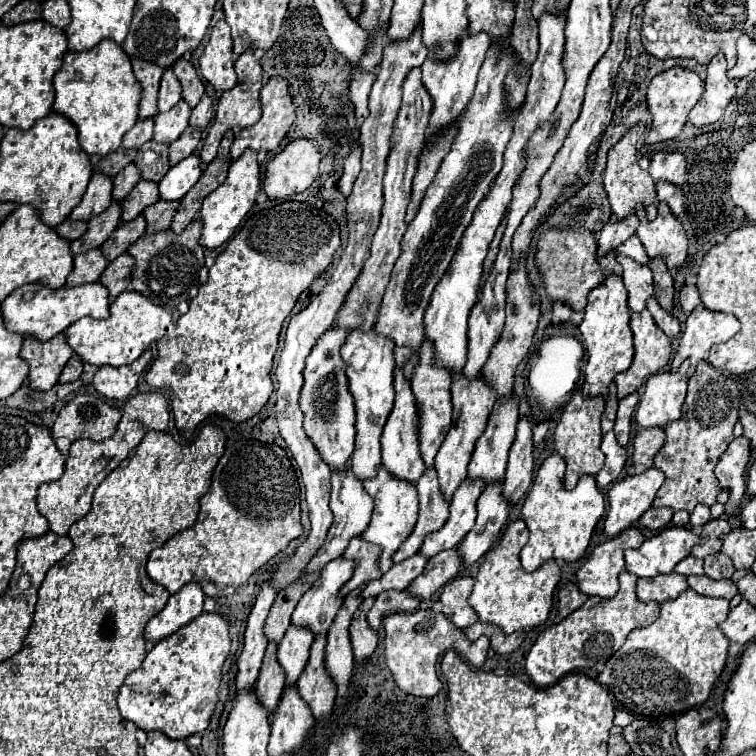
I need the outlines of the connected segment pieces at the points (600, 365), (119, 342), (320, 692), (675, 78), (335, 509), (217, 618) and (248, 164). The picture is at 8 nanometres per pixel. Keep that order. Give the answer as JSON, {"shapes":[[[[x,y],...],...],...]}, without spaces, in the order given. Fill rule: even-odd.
{"shapes":[[[[608,277],[600,287],[592,289],[588,295],[588,305],[584,309],[584,321],[580,323],[580,341],[586,347],[584,379],[590,385],[590,395],[606,395],[612,379],[626,371],[634,357],[632,331],[630,331],[630,309],[626,303],[626,289],[620,277]]],[[[136,291],[120,293],[110,307],[108,319],[96,321],[92,317],[82,317],[72,327],[66,329],[68,343],[82,357],[82,361],[92,365],[112,365],[112,367],[134,363],[144,353],[144,349],[148,349],[154,341],[162,337],[172,337],[176,333],[178,331],[172,315],[164,307],[154,305],[148,297]]],[[[316,637],[310,649],[310,661],[298,679],[298,693],[310,707],[314,719],[324,719],[332,713],[334,697],[336,697],[336,685],[332,677],[324,669],[324,647],[326,637]]],[[[672,67],[672,69],[664,71],[664,73],[658,73],[650,81],[648,93],[646,93],[648,111],[652,113],[652,129],[650,129],[648,137],[646,137],[646,143],[652,145],[652,143],[662,143],[662,141],[676,139],[682,133],[682,127],[684,127],[684,123],[688,119],[688,113],[698,103],[702,93],[704,93],[704,81],[694,71]]],[[[344,471],[344,473],[332,473],[332,493],[330,493],[330,509],[334,513],[334,523],[326,535],[324,545],[320,547],[320,551],[312,557],[312,561],[306,565],[302,575],[310,575],[310,573],[318,573],[324,569],[326,563],[330,563],[332,559],[340,557],[344,553],[344,549],[348,547],[352,537],[358,537],[370,523],[370,515],[372,515],[372,497],[368,497],[368,493],[364,491],[360,479],[356,479],[354,473]]],[[[200,613],[196,621],[190,621],[184,625],[184,629],[178,629],[172,633],[172,637],[166,637],[158,641],[146,655],[142,667],[124,681],[118,695],[118,709],[120,715],[136,727],[144,731],[162,731],[170,739],[186,739],[194,733],[200,733],[208,727],[208,721],[214,711],[216,695],[220,689],[220,671],[222,663],[230,651],[230,637],[228,637],[228,621],[218,613]]],[[[246,149],[240,155],[240,159],[232,161],[226,181],[204,199],[202,209],[200,209],[200,219],[204,221],[204,231],[202,231],[202,237],[200,237],[200,245],[208,247],[208,249],[220,247],[224,241],[228,241],[234,235],[236,227],[240,225],[244,215],[254,205],[256,195],[260,191],[260,183],[262,183],[260,181],[260,163],[258,163],[256,155],[258,153],[254,149]]]]}

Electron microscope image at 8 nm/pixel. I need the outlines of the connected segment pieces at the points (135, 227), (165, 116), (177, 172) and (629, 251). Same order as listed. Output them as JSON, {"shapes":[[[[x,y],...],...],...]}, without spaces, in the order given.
{"shapes":[[[[138,215],[132,221],[120,223],[114,233],[108,237],[108,241],[102,245],[102,253],[106,255],[108,261],[114,261],[116,257],[124,255],[128,251],[128,247],[146,233],[146,219],[142,215]]],[[[180,99],[170,111],[166,113],[158,113],[154,117],[154,139],[158,143],[166,143],[170,145],[174,139],[178,139],[182,135],[182,131],[188,127],[188,119],[190,119],[190,105]]],[[[198,153],[188,155],[188,159],[182,159],[170,171],[164,175],[164,179],[158,183],[160,189],[160,199],[166,201],[180,201],[200,179],[202,167],[200,167],[200,157]]],[[[632,235],[632,237],[630,237],[626,243],[622,243],[616,251],[622,253],[622,255],[626,255],[626,257],[630,257],[630,259],[634,259],[636,263],[648,263],[648,261],[650,261],[644,245],[640,243],[640,239],[638,239],[636,235]]]]}

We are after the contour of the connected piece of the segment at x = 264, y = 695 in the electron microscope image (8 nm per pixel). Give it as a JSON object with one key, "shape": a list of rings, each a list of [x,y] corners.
{"shape":[[[268,643],[266,657],[264,657],[254,693],[258,697],[258,703],[266,707],[270,715],[274,715],[276,703],[280,703],[282,689],[284,689],[284,669],[280,669],[280,663],[276,661],[276,645]]]}

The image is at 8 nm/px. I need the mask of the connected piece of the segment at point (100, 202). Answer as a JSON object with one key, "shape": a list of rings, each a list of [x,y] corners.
{"shape":[[[94,171],[82,201],[70,211],[70,219],[90,221],[94,215],[108,209],[110,203],[112,203],[112,177],[104,175],[102,171]]]}

